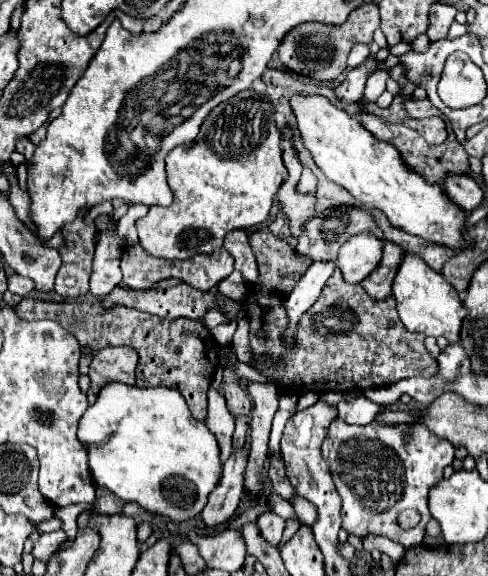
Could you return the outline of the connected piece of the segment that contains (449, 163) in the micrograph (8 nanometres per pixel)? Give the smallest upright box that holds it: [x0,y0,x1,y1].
[356,112,468,182]

